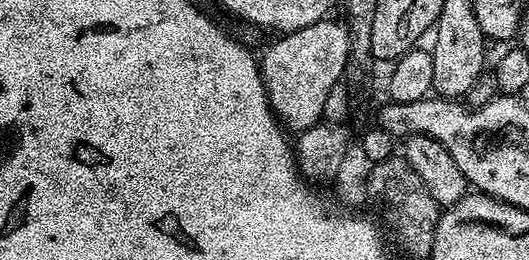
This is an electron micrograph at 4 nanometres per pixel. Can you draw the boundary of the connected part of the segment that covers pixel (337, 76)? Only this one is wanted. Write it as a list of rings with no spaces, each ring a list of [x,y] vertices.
[[[332,17],[318,20],[314,25],[306,25],[306,29],[290,31],[279,36],[277,43],[272,43],[262,55],[262,74],[264,88],[268,90],[268,100],[272,103],[272,111],[281,124],[289,132],[299,133],[310,129],[315,123],[323,120],[323,106],[330,89],[339,84],[344,77],[344,70],[349,62],[348,28],[343,22],[335,23]]]

